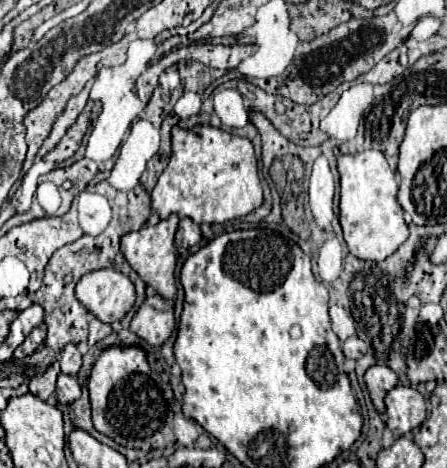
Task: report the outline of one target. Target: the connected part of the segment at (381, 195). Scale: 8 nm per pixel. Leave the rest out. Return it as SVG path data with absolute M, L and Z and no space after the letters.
M367 150L353 156L339 156L339 178L341 178L341 204L339 222L343 226L343 236L347 248L359 260L385 260L389 258L409 236L407 224L403 220L403 208L397 202L397 180L395 172L389 168L383 152Z

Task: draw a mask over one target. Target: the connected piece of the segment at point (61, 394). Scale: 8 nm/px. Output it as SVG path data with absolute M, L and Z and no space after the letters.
M59 374L57 378L57 400L59 404L71 404L81 398L81 386L75 376Z

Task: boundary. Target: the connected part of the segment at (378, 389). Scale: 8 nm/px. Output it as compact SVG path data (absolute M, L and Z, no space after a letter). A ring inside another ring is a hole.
M371 366L365 372L365 384L369 390L369 396L377 408L379 414L385 412L385 394L397 386L397 376L387 366Z

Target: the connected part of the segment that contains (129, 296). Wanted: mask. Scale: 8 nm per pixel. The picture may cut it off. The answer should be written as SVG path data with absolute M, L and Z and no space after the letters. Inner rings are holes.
M113 268L85 274L75 288L77 300L101 322L121 320L135 304L133 282Z

